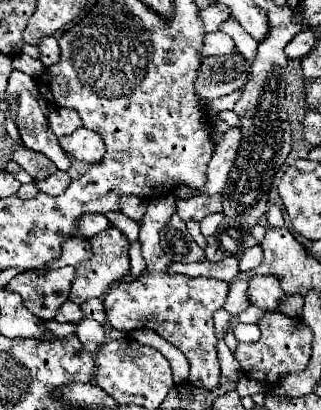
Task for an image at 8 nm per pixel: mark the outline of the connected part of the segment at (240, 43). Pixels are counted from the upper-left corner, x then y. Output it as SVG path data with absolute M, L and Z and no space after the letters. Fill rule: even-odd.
M230 17L230 19L220 27L220 31L228 33L228 35L234 39L238 53L240 53L248 63L252 63L252 61L256 59L258 41L254 41L254 39L238 25L238 21L234 21L234 17Z

